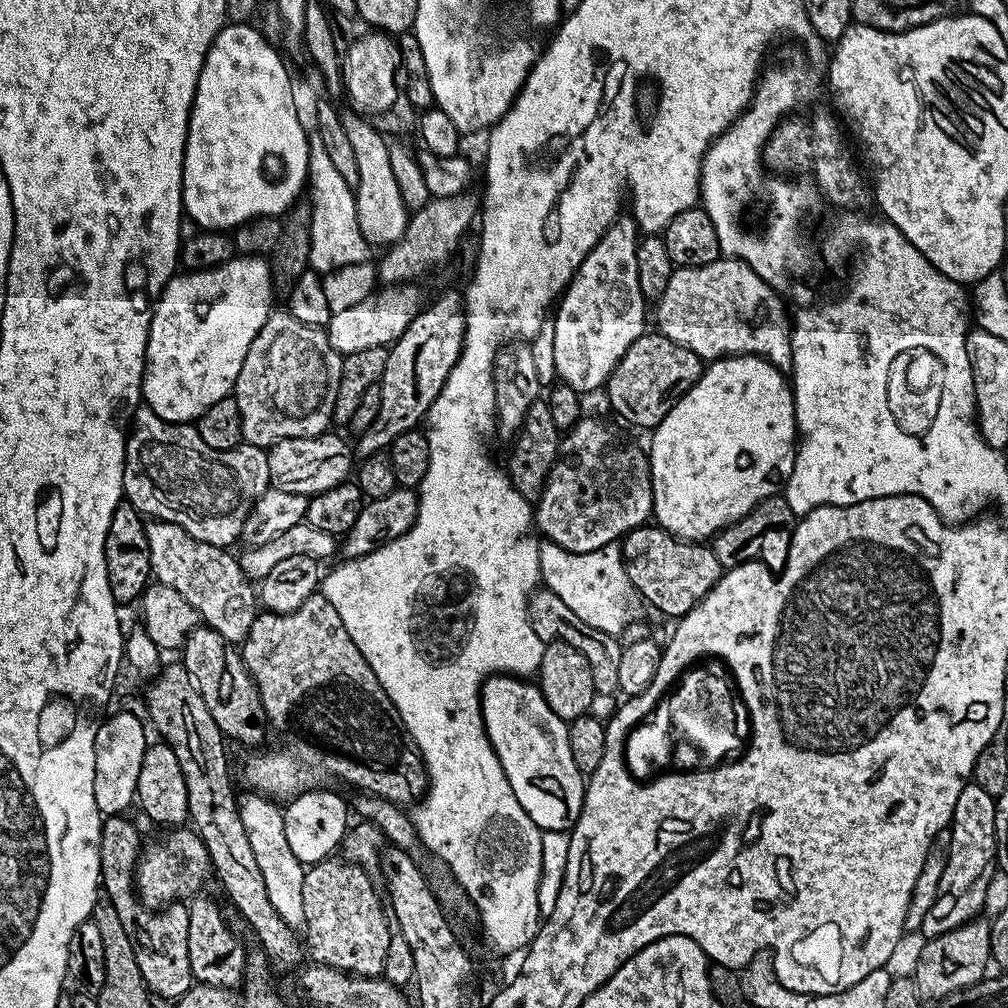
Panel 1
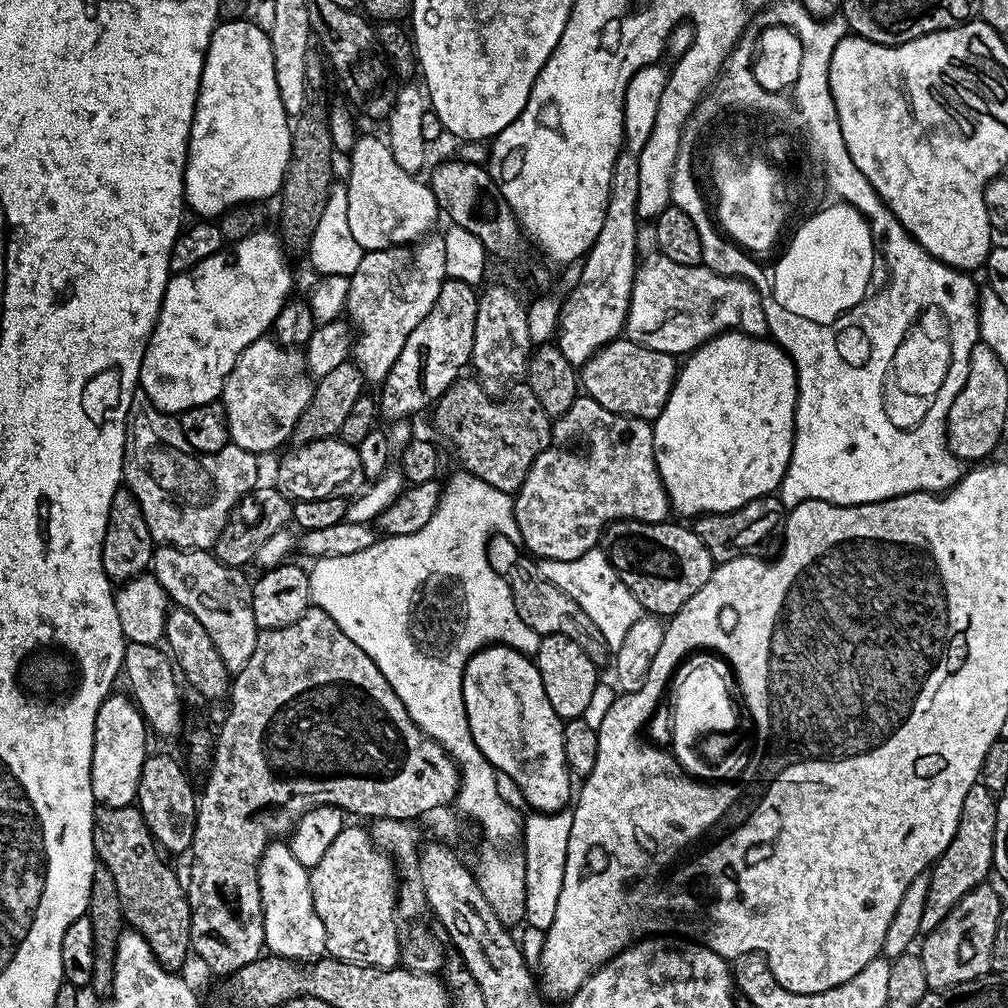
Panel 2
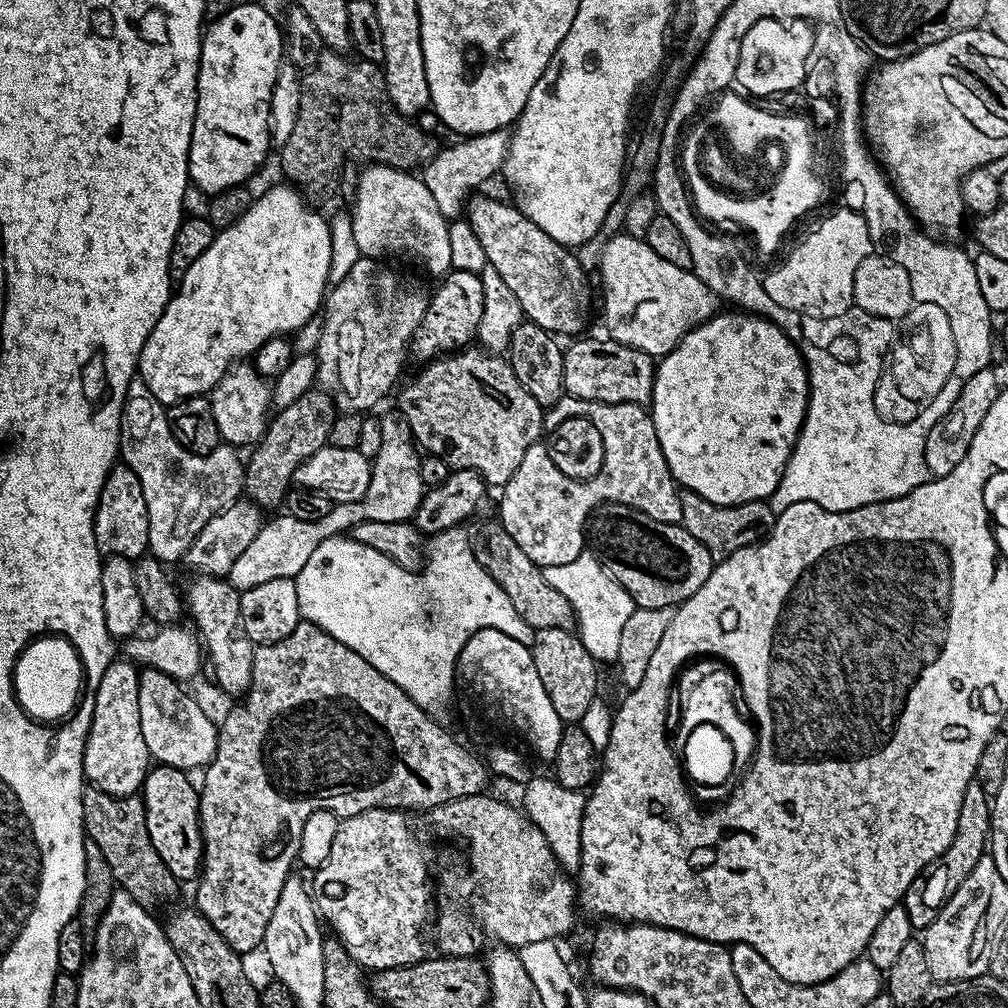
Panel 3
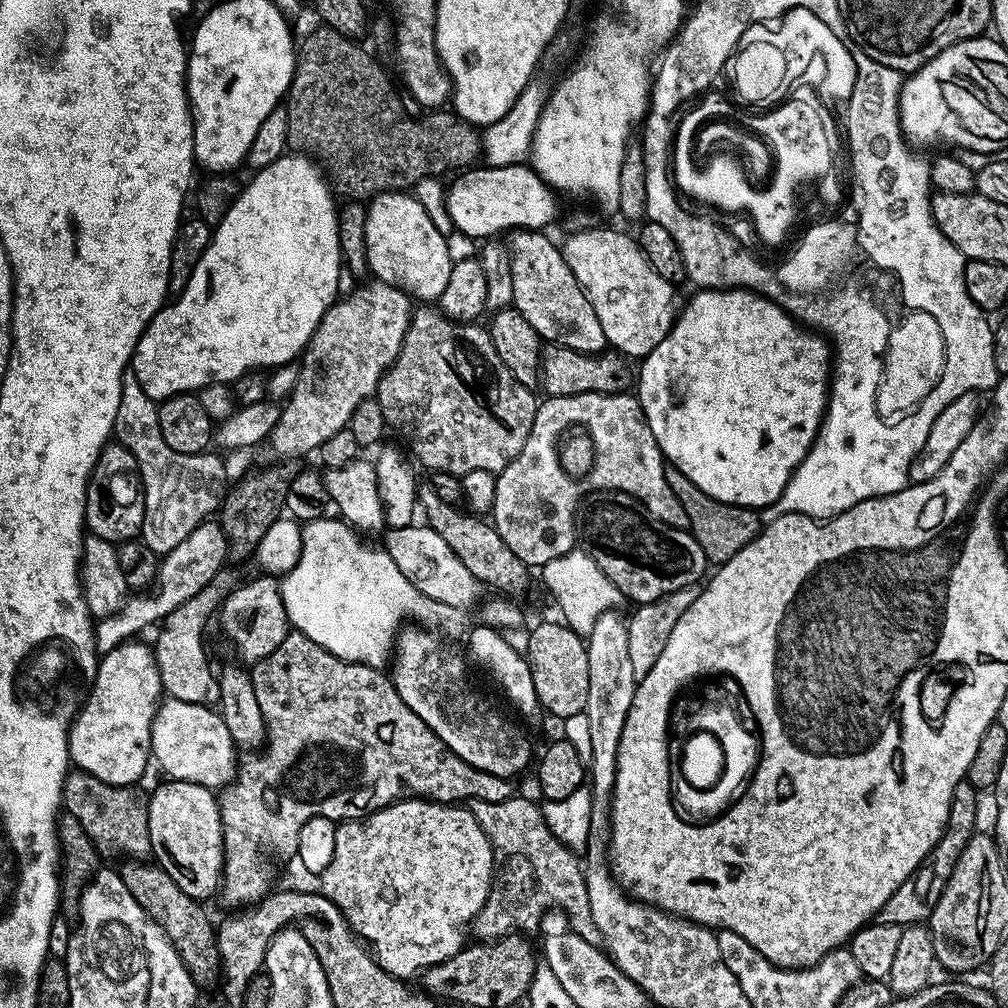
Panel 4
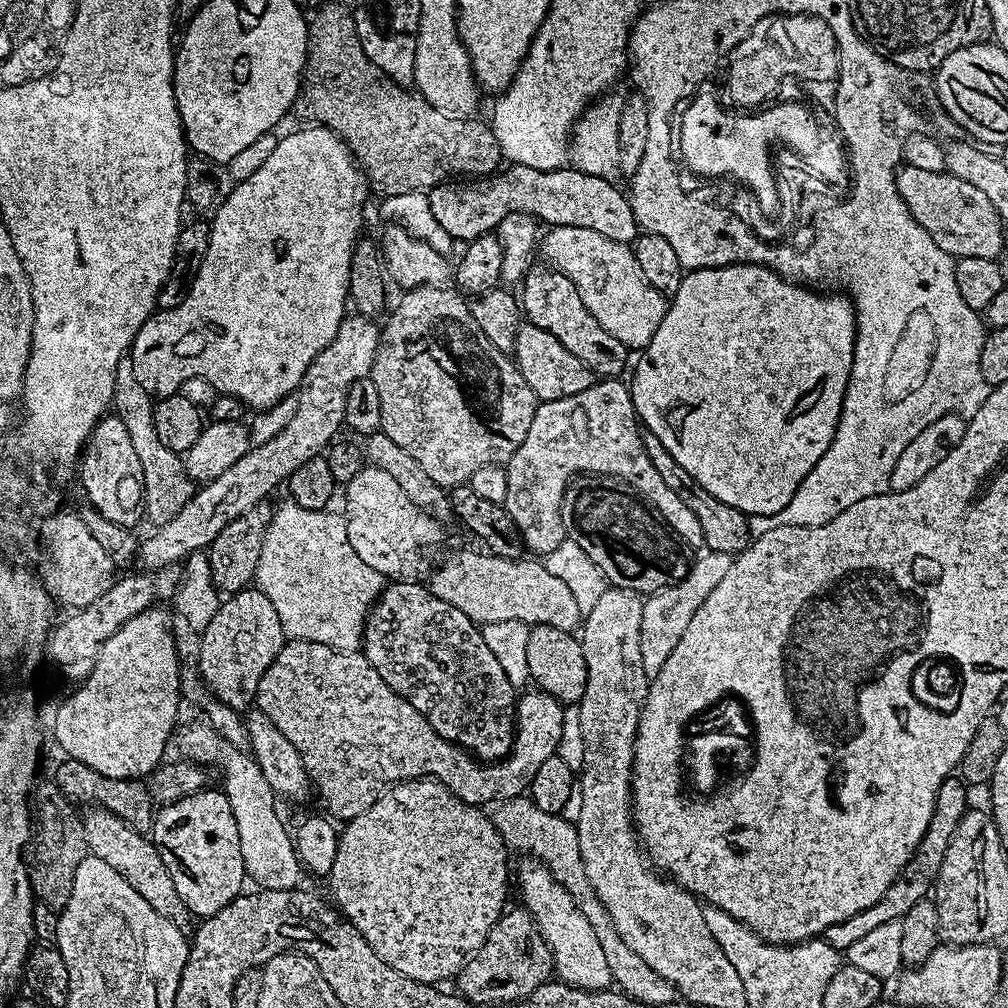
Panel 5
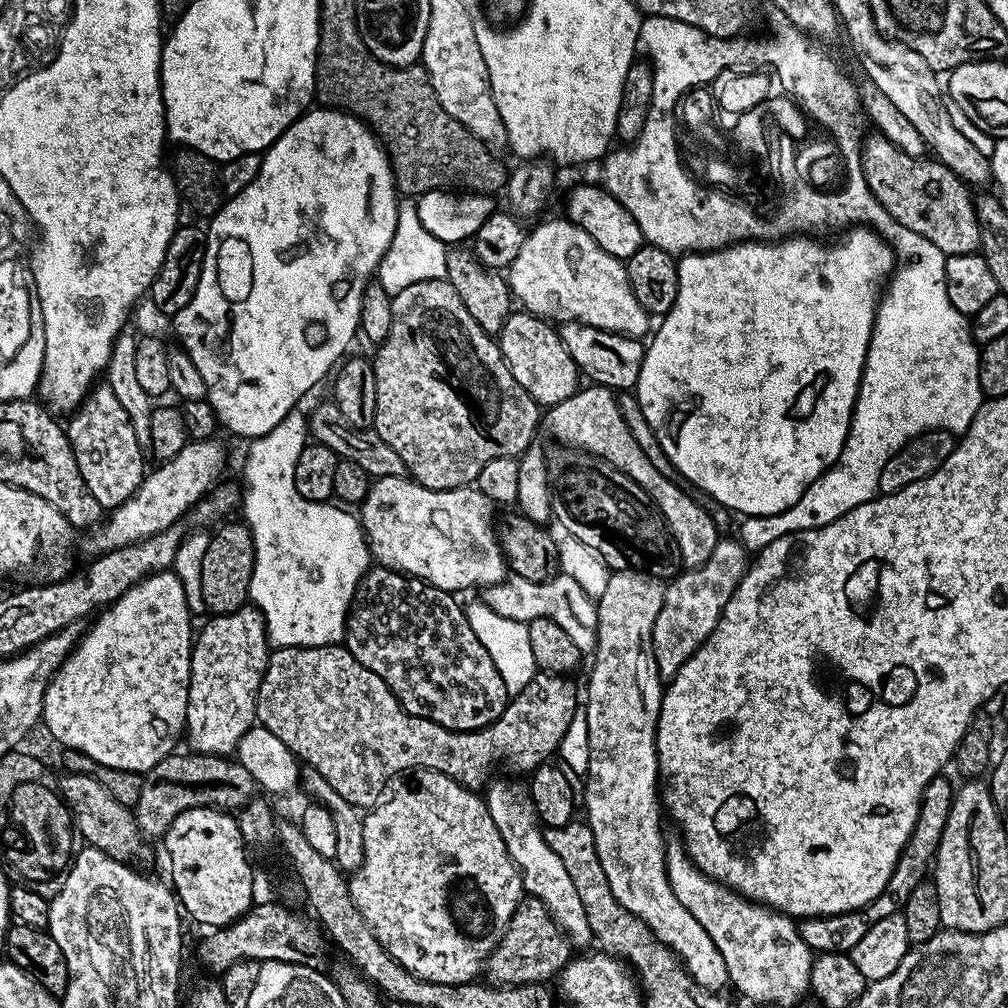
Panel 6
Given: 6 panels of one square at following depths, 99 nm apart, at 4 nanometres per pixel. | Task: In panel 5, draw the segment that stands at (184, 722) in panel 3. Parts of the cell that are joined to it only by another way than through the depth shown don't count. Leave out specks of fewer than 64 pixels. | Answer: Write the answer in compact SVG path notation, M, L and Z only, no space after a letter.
M204 722L188 727L180 738L180 746L189 761L206 768L222 767L222 790L227 794L235 825L238 826L238 842L247 879L251 883L253 880L257 884L253 885L260 890L286 890L297 887L301 883L300 858L296 855L293 837L289 829L288 832L285 829L286 826L276 810L278 797L266 781L256 760L250 754L234 748L218 730Z

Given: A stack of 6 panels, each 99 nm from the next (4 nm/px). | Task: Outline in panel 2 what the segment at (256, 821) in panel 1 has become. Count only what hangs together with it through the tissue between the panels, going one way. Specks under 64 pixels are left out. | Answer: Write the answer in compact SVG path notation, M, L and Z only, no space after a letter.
M269 843L256 870L264 911L264 943L273 956L297 962L315 962L326 952L326 926L314 910L309 869L294 858L287 843Z

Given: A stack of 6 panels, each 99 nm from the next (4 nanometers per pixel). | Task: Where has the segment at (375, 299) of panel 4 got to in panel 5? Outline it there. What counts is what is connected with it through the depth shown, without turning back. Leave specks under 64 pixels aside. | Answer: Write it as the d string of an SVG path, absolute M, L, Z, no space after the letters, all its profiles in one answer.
M359 314L345 315L335 338L310 362L295 393L296 409L282 431L268 440L249 447L248 452L230 470L218 478L201 483L192 497L164 524L159 525L139 545L139 563L144 568L170 568L185 561L189 553L207 550L225 526L250 506L269 499L276 487L283 485L302 462L321 455L337 439L336 431L344 424L346 394L354 382L371 377L376 351L380 345L381 325Z

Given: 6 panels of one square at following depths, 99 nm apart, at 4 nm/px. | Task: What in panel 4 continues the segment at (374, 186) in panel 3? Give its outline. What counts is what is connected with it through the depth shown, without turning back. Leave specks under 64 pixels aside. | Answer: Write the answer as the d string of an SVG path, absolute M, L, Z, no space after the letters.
M408 192L377 193L367 205L367 220L365 224L365 244L368 269L371 275L380 281L400 288L413 299L430 304L439 301L450 282L450 270L454 263L450 248L446 242L447 235L442 233L431 221L425 207L415 195Z

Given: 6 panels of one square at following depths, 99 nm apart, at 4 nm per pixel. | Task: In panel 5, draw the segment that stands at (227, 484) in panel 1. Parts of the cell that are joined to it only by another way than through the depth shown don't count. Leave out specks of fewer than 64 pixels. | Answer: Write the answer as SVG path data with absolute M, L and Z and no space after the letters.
M126 355L118 362L118 370L114 378L114 394L111 407L114 414L126 426L126 434L130 434L130 442L138 453L138 462L142 462L142 478L144 479L144 508L146 516L153 520L153 525L164 524L192 497L193 481L188 479L184 461L177 453L166 450L162 442L158 442L158 430L154 430L154 414L152 405L154 397L142 390L138 378L134 378L134 366L131 355Z

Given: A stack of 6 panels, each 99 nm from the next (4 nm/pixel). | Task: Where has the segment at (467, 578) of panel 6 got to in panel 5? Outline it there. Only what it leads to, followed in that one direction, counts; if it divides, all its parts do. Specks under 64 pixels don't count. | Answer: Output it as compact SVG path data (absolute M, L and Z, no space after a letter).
M375 466L364 467L346 485L343 492L345 508L343 511L346 513L348 541L350 546L354 546L354 554L358 554L358 558L362 558L362 562L366 562L366 566L373 568L379 576L385 578L415 577L412 575L420 568L420 551L430 547L431 544L438 543L444 536L443 530L440 529L443 528L441 521L428 516L425 512L420 512L418 506L414 506L414 502L406 498L402 486L394 482L391 474L386 474L386 470Z

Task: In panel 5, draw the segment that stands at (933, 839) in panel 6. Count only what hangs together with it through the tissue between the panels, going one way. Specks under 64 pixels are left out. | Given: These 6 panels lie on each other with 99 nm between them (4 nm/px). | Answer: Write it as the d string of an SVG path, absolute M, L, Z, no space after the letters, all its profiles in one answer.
M953 774L944 779L942 786L938 786L934 814L930 816L930 826L926 826L926 834L922 834L918 846L912 852L912 856L897 876L896 881L888 887L886 894L882 894L882 898L878 898L878 902L874 902L874 906L826 929L822 934L822 939L827 944L846 950L854 946L854 942L859 942L867 932L876 929L877 926L882 926L882 922L903 920L906 910L911 910L914 906L918 906L918 902L926 899L933 891L936 875L942 870L942 858L946 858L946 850L950 850L950 838L954 838L954 830L958 830L958 824L970 810L968 792L970 792L969 785L965 784L959 775Z

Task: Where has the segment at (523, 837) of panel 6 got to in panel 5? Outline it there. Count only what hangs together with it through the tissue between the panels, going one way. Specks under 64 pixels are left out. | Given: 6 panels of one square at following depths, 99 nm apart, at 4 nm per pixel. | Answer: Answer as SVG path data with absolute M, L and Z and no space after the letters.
M531 858L523 862L525 864L520 868L520 892L524 895L522 904L550 946L555 975L563 983L583 988L586 992L611 989L614 983L606 966L605 955L579 903L555 880L553 873L543 863Z

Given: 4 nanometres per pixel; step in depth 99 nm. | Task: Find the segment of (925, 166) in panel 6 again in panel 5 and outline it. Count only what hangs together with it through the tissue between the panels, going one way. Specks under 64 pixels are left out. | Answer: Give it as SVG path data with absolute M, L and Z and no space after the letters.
M904 166L897 171L896 189L914 222L918 222L918 226L922 226L922 230L926 230L948 256L996 260L1005 251L1005 221L1000 219L998 210L994 210L994 202L970 182L962 182L962 178L947 170L934 172Z

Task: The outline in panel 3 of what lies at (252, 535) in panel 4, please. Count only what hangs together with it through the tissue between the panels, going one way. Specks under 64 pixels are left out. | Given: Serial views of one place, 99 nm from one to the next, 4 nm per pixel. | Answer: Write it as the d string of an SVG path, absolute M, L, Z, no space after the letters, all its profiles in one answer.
M323 390L306 391L297 400L290 402L290 406L279 409L271 417L258 446L251 449L252 457L247 457L244 470L247 499L265 510L271 510L275 504L283 505L293 487L298 466L310 458L314 450L322 450L328 444L330 426L334 426L337 415L335 402Z

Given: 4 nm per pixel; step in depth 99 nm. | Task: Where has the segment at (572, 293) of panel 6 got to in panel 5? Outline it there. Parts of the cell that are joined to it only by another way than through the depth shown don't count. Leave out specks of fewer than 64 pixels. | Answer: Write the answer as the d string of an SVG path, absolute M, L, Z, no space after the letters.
M582 226L549 227L547 232L548 237L545 240L543 237L542 240L542 256L544 252L548 259L545 261L551 262L556 271L574 282L586 310L590 310L590 314L594 314L594 318L598 318L600 325L610 330L610 334L614 334L618 342L622 342L629 350L644 349L650 338L654 338L654 330L662 326L662 318L668 313L669 301L658 290L654 290L654 286L646 282L646 278L642 278L635 251L627 244L611 241Z

